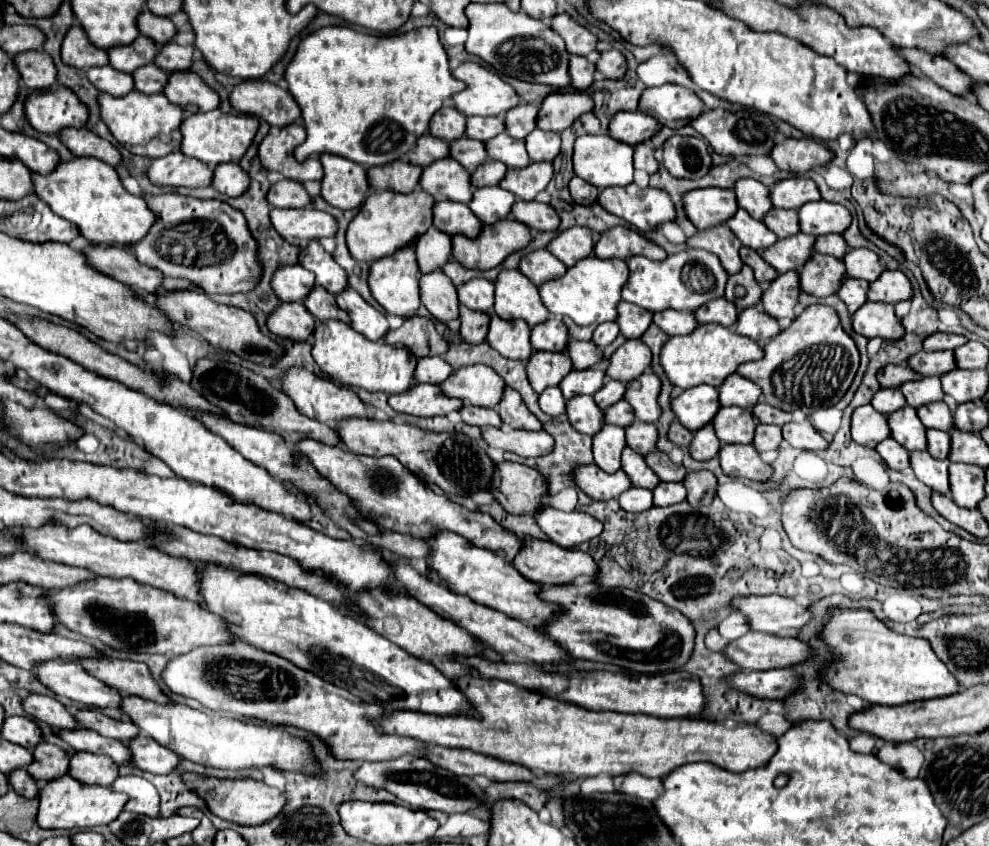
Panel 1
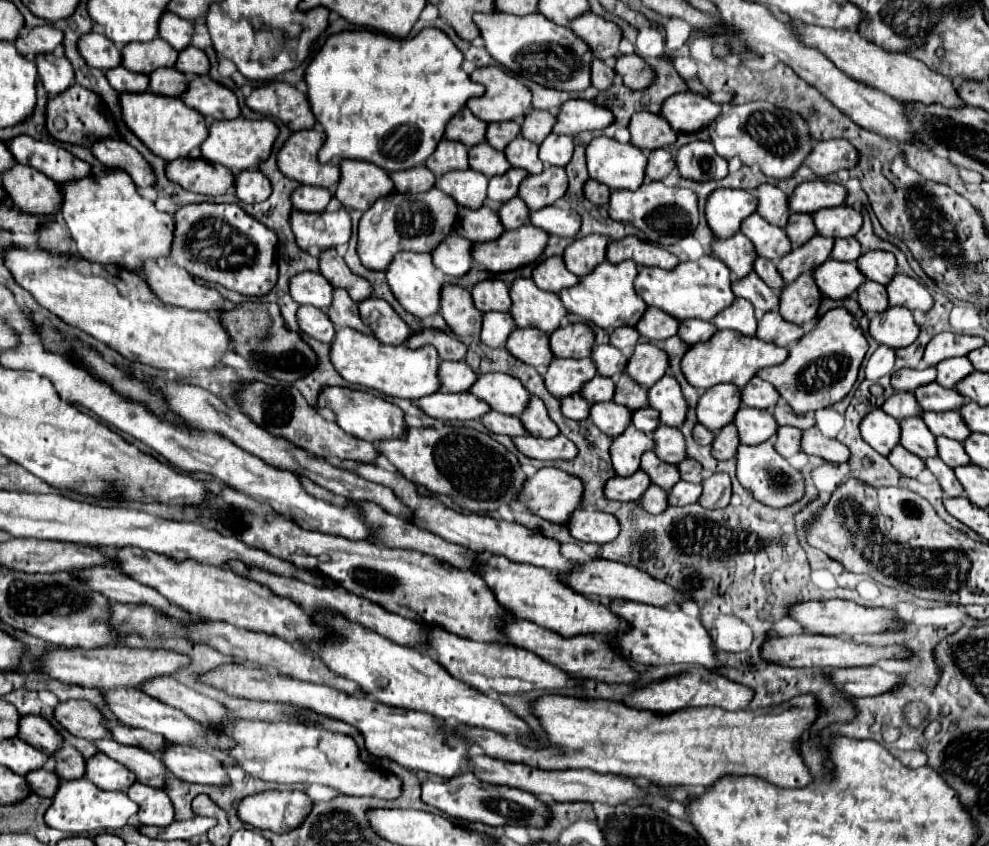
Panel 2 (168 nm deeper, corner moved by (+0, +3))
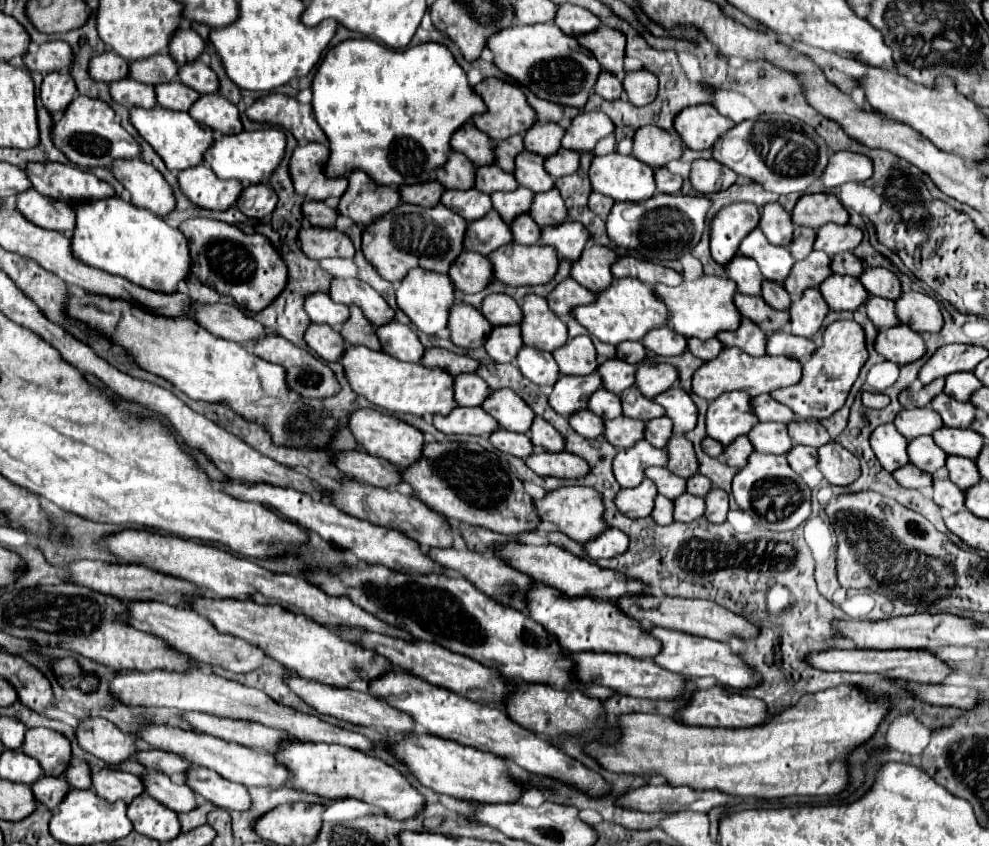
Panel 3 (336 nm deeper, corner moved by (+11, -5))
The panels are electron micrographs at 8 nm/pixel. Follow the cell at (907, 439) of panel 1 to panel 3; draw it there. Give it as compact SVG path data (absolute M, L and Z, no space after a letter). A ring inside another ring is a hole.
M918 437L918 439L910 441L908 453L910 453L910 461L928 473L934 473L940 467L944 467L946 457L948 457L948 453L938 449L938 445L934 443L932 437Z

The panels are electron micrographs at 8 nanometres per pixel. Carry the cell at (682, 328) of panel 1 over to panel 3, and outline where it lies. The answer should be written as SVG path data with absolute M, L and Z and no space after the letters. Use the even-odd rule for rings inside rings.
M690 339L690 351L692 351L696 357L704 359L704 361L716 359L716 357L720 355L722 349L724 349L724 345L722 345L718 339L714 339L714 341L698 341L698 339Z

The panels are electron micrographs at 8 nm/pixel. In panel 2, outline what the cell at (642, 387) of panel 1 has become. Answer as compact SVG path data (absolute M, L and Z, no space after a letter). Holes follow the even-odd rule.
M669 373L647 389L647 399L649 405L659 411L661 425L679 427L685 419L685 399L681 397L681 387L677 387L677 381Z

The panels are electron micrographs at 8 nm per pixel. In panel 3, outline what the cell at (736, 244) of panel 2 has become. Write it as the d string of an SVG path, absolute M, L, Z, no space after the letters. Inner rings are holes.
M736 255L726 267L724 267L726 275L730 275L730 279L736 281L738 291L744 295L762 295L762 283L766 281L758 263L754 263L748 257L740 257Z

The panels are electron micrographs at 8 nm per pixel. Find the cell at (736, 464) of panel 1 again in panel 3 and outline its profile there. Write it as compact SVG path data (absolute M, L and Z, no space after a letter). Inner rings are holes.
M754 451L748 465L736 473L732 495L742 511L770 531L794 531L812 513L812 489L790 469L784 455Z

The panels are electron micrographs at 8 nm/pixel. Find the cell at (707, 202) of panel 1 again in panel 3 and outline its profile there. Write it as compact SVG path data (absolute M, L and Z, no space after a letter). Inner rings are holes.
M750 203L724 207L712 221L710 251L720 265L730 263L738 253L742 239L760 223L760 209Z

